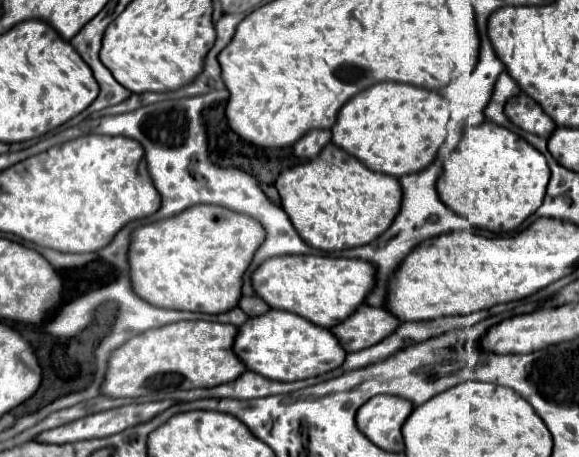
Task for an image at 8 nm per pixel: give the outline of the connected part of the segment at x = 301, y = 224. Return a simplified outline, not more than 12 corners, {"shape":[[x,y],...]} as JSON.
{"shape":[[333,143],[275,187],[321,251],[375,241],[399,179]]}

